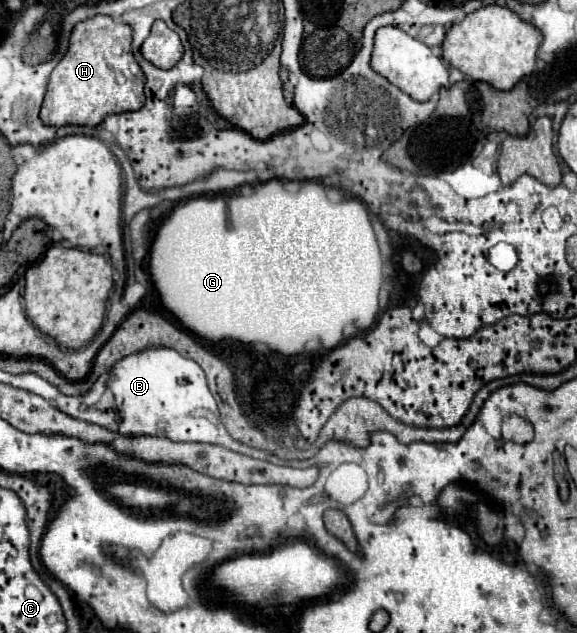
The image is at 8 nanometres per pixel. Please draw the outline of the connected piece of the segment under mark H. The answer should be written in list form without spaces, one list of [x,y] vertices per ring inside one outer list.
[[[95,16],[85,22],[79,22],[73,28],[69,50],[67,50],[65,58],[57,64],[57,68],[51,72],[39,118],[49,126],[75,124],[75,126],[93,128],[93,126],[101,124],[103,118],[109,114],[139,110],[145,102],[143,86],[145,86],[145,76],[131,54],[131,28],[123,22],[113,20],[111,16]]]

